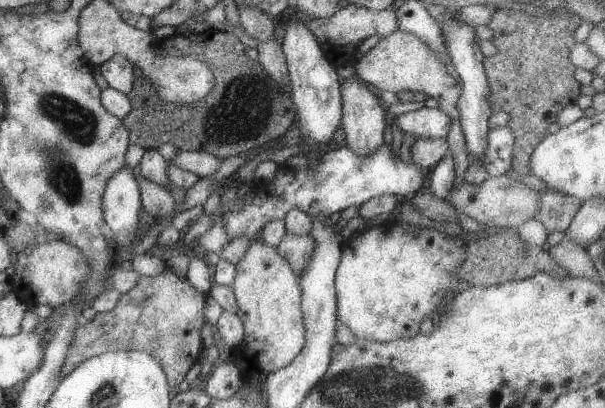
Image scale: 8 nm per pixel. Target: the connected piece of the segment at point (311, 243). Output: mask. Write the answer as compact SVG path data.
M285 234L274 250L289 264L291 271L299 278L305 266L310 262L315 249L315 240L311 234L294 236Z

